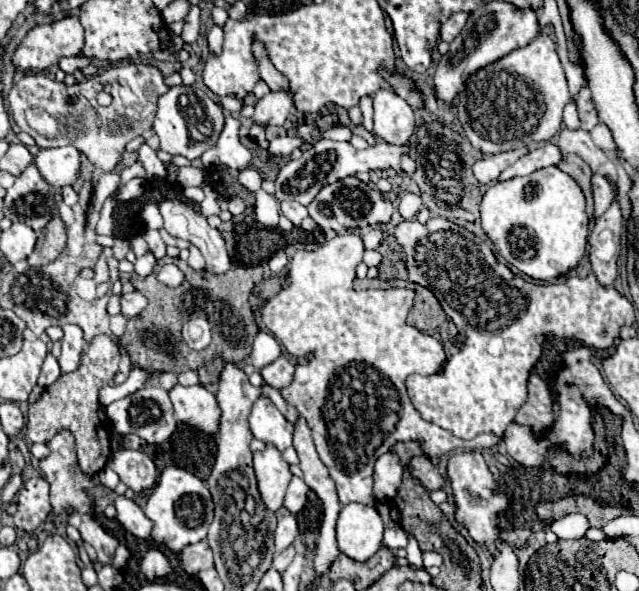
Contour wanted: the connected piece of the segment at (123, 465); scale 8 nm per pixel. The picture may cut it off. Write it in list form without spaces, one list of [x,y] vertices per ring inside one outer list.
[[[117,450],[111,454],[107,466],[113,468],[121,482],[125,482],[135,492],[151,488],[157,480],[157,468],[153,460],[139,450]]]

